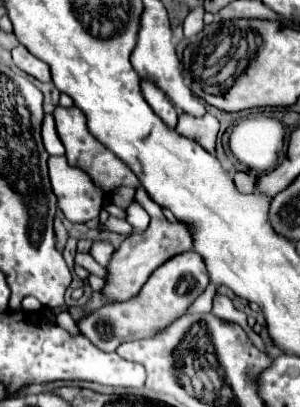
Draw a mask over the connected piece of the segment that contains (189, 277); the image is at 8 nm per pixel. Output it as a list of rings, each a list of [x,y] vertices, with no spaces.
[[[190,249],[186,253],[180,253],[180,257],[172,257],[166,261],[166,265],[160,265],[142,287],[138,299],[104,305],[102,309],[94,311],[92,315],[86,315],[82,321],[78,321],[78,327],[82,335],[86,335],[98,349],[102,351],[116,351],[116,347],[124,341],[136,341],[154,335],[162,327],[170,325],[178,317],[184,315],[190,301],[194,301],[198,295],[204,293],[204,289],[210,285],[210,277],[206,273],[206,265],[202,257]]]

